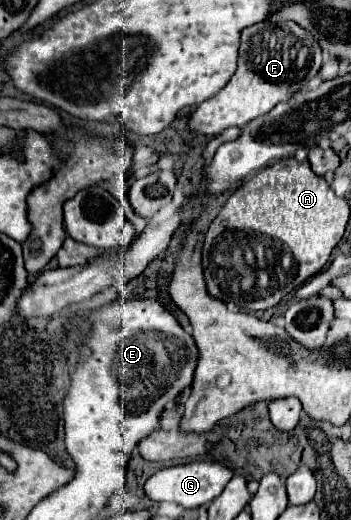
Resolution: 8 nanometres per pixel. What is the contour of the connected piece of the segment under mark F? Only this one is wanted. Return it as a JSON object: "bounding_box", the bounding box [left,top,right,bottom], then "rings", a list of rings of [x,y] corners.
{"bounding_box":[189,22,321,136],"rings":[[[257,22],[241,32],[237,70],[227,86],[211,100],[199,104],[189,116],[189,128],[203,136],[217,136],[231,126],[245,126],[247,122],[263,116],[279,102],[289,100],[305,82],[319,70],[321,46],[315,38],[295,22]]]}

